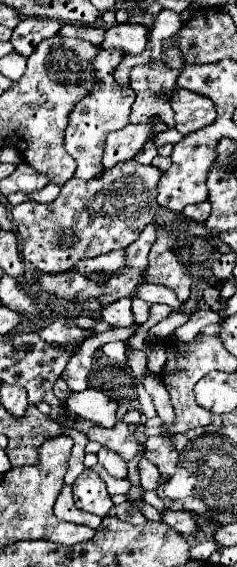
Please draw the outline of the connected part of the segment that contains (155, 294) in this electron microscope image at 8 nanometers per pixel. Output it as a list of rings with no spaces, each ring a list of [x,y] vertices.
[[[145,283],[141,285],[141,289],[137,289],[135,293],[137,299],[143,299],[147,303],[165,303],[173,309],[181,309],[183,303],[175,297],[175,293],[163,285],[151,285],[151,283]]]

